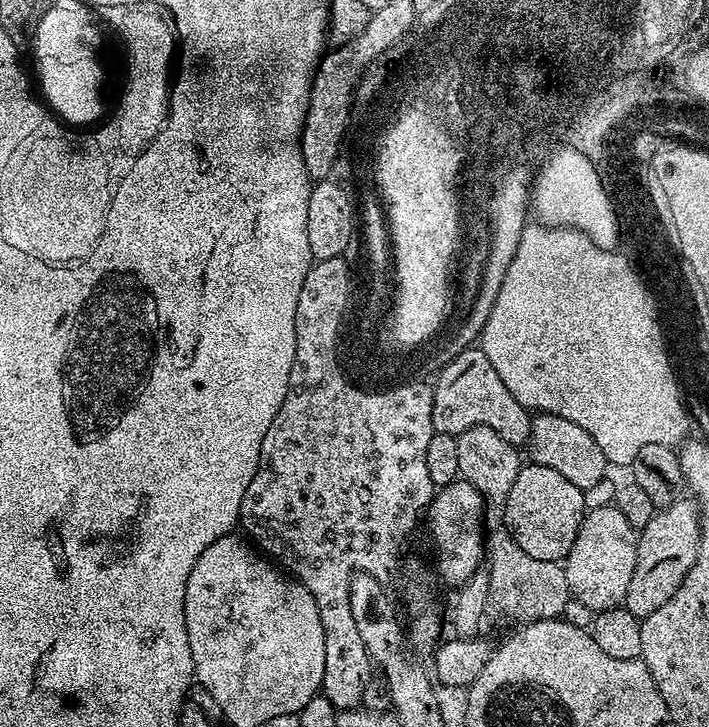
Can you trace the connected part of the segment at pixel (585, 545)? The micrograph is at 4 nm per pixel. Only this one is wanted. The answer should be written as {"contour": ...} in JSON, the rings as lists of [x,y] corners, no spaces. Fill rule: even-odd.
{"contour":[[[614,506],[585,511],[584,521],[563,561],[568,590],[575,603],[577,600],[592,614],[623,605],[636,565],[637,535],[637,529],[630,526],[626,514]]]}

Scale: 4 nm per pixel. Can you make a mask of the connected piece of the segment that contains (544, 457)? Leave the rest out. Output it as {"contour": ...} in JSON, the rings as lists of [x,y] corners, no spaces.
{"contour":[[[549,412],[533,415],[532,433],[526,445],[526,456],[533,464],[550,466],[550,470],[558,470],[562,478],[570,478],[570,482],[574,482],[574,486],[578,486],[581,490],[589,490],[588,488],[594,487],[603,478],[604,471],[609,471],[610,468],[608,459],[602,454],[602,446],[598,446],[598,442],[594,442],[594,438],[590,438],[590,434],[582,430],[582,426]]]}

